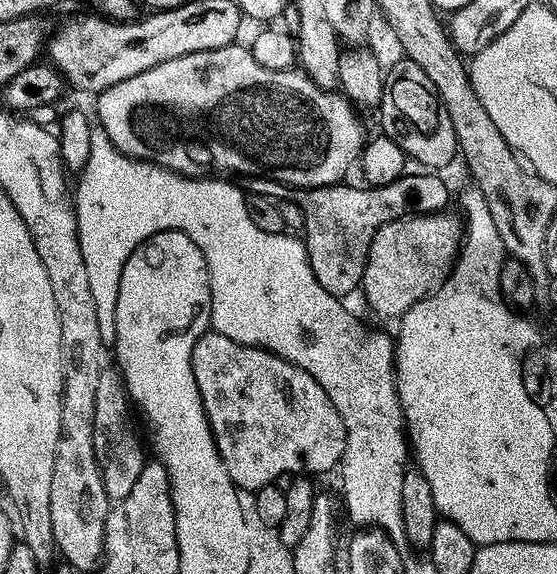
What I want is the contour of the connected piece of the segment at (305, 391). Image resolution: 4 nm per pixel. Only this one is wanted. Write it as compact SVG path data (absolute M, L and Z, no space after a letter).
M208 333L199 341L192 365L210 428L218 441L218 451L239 492L257 493L265 487L275 486L285 475L319 477L341 464L346 452L346 423L340 413L336 413L336 405L332 405L328 393L324 393L304 369L270 351L245 347L217 333Z

